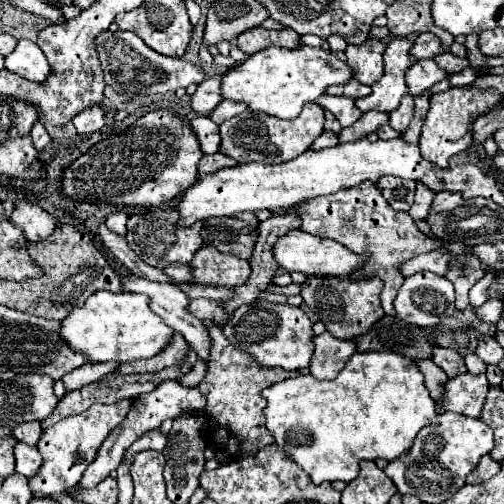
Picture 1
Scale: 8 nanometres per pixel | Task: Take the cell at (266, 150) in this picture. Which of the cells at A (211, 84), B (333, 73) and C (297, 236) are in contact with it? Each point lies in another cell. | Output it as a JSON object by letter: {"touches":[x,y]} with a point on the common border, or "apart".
{"A":"apart","B":{"touches":[281,117]},"C":"apart"}

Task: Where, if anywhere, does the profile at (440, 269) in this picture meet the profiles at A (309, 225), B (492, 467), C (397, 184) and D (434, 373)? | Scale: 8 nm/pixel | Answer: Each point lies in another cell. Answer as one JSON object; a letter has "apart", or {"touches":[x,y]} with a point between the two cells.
{"A":{"touches":[413,257]},"B":"apart","C":"apart","D":"apart"}

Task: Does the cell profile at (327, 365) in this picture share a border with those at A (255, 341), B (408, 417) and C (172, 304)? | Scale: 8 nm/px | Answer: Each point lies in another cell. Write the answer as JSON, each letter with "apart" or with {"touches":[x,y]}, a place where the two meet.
{"A":{"touches":[313,351]},"B":{"touches":[338,372]},"C":"apart"}

